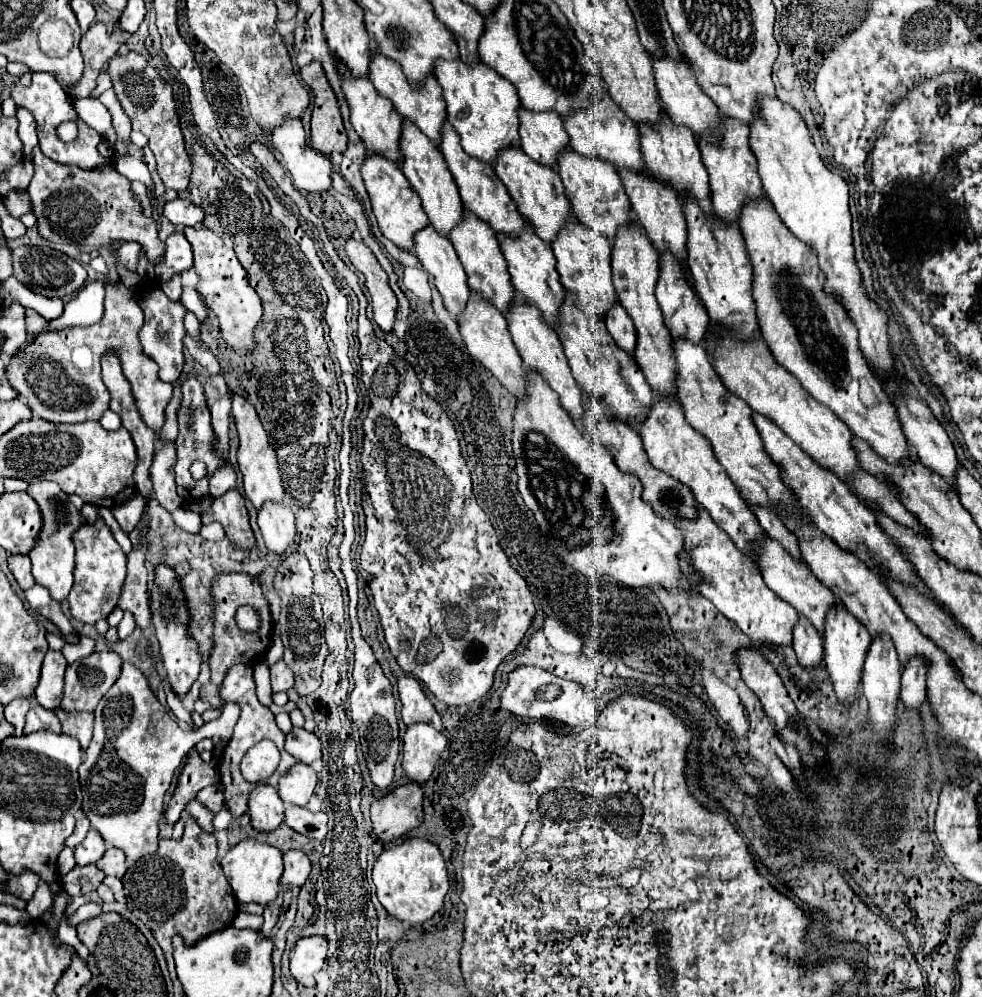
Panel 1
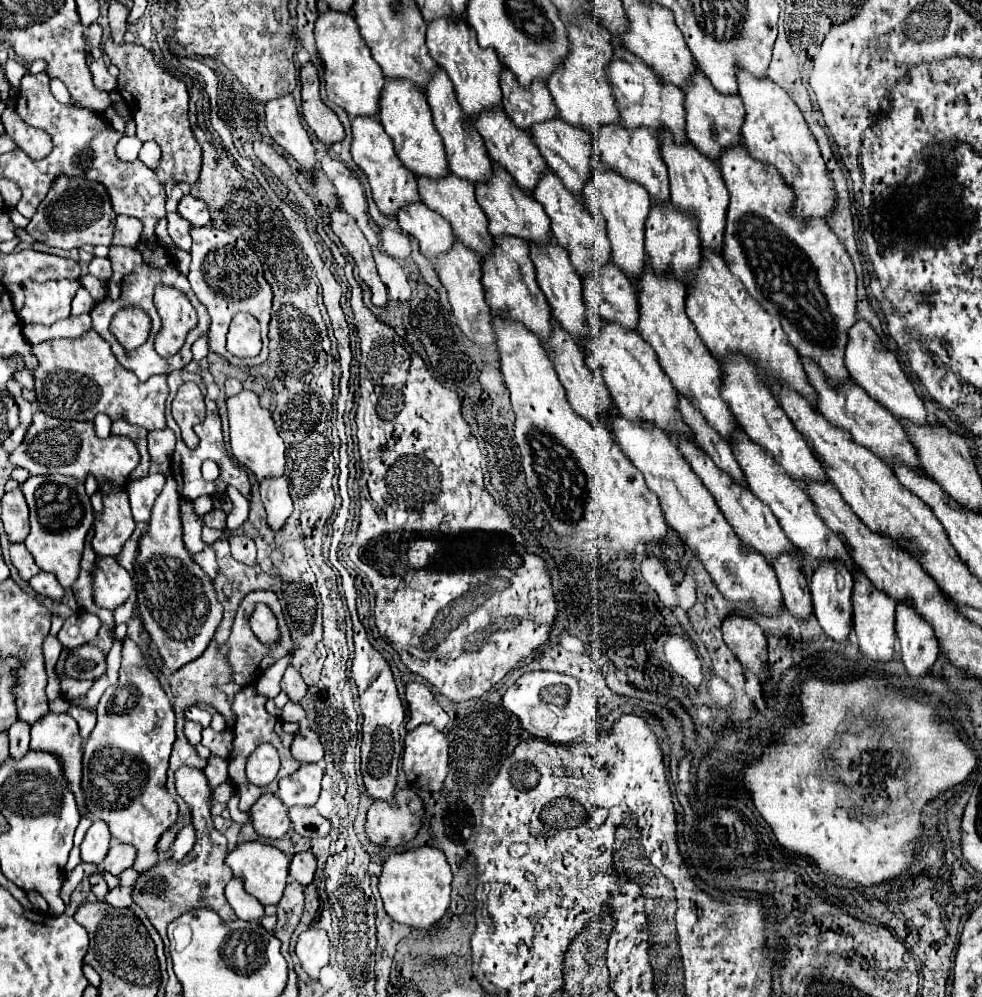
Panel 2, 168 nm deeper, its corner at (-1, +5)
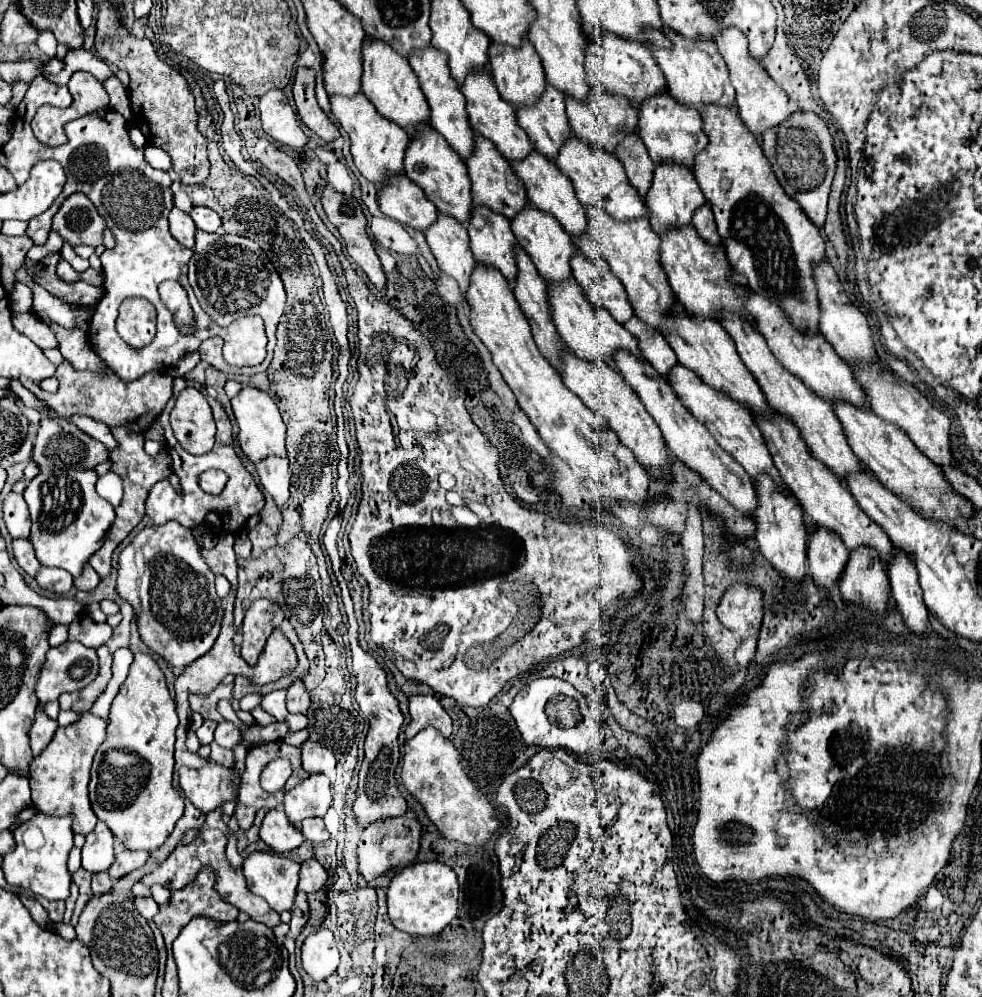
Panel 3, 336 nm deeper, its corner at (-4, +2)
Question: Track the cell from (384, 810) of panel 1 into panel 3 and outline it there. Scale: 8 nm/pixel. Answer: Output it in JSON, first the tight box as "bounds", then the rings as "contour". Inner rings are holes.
{"bounds":[358,810,422,884],"contour":[[[408,810],[404,816],[378,820],[376,824],[368,826],[362,832],[360,844],[358,844],[358,864],[360,864],[358,870],[364,876],[364,880],[370,884],[372,880],[380,878],[382,874],[386,874],[392,868],[410,866],[418,854],[418,848],[420,848],[420,834],[422,834],[422,828],[420,828],[416,814],[412,810]]]}

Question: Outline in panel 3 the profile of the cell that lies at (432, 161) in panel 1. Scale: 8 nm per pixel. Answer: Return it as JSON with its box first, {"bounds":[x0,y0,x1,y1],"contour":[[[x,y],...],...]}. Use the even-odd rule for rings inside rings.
{"bounds":[360,36,430,134],"contour":[[[366,36],[362,42],[362,78],[360,78],[362,92],[370,98],[376,110],[402,126],[408,134],[416,132],[416,126],[430,120],[430,106],[420,90],[418,76],[410,68],[408,60],[400,56],[396,50],[390,48],[388,42],[376,40]]]}

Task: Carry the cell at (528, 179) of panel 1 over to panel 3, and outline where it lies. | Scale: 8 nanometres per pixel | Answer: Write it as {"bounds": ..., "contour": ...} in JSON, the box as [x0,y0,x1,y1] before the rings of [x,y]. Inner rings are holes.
{"bounds":[460,72,534,160],"contour":[[[472,72],[472,76],[464,78],[464,86],[460,88],[462,88],[462,94],[466,96],[466,110],[468,110],[470,126],[478,134],[492,140],[494,146],[500,148],[506,160],[522,160],[528,156],[528,152],[532,152],[534,148],[532,142],[522,132],[522,128],[516,124],[516,108],[512,108],[512,104],[508,104],[500,96],[500,92],[496,92],[496,84],[492,84],[490,72]]]}

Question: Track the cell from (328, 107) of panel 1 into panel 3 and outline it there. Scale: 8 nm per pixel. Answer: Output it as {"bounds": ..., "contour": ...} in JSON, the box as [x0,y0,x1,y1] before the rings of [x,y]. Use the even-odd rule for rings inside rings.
{"bounds":[294,68,340,142],"contour":[[[298,68],[294,76],[294,104],[298,110],[300,120],[316,132],[324,142],[334,142],[340,132],[334,122],[322,112],[314,96],[314,70],[312,68]]]}

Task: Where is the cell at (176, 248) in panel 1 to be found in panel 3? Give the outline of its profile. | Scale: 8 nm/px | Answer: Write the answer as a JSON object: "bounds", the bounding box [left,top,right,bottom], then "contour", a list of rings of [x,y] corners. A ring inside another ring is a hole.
{"bounds":[168,208,196,248],"contour":[[[172,208],[168,220],[170,220],[170,232],[172,232],[172,236],[182,246],[194,248],[194,232],[196,232],[196,226],[194,226],[192,218],[186,212],[182,212],[178,208]]]}

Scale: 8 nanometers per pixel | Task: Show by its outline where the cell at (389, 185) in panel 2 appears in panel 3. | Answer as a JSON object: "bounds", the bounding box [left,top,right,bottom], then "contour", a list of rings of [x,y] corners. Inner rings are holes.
{"bounds":[330,94,410,186],"contour":[[[332,94],[330,108],[332,108],[334,118],[340,122],[340,126],[350,136],[354,164],[364,178],[368,178],[376,186],[382,186],[382,184],[386,184],[390,174],[404,172],[404,152],[410,142],[410,136],[404,132],[404,128],[400,128],[392,120],[380,116],[380,112],[376,112],[376,106],[364,94],[356,94],[356,96]]]}

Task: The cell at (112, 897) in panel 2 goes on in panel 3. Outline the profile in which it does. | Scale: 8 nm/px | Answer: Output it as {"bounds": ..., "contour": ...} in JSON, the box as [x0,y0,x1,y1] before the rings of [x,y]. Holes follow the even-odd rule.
{"bounds":[134,898,158,920],"contour":[[[136,898],[134,904],[136,904],[138,912],[146,916],[146,920],[152,920],[156,916],[156,912],[158,912],[158,904],[152,898]]]}

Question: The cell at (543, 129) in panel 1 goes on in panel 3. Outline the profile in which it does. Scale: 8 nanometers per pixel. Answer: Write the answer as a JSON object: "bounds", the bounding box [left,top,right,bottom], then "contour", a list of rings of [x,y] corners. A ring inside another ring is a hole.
{"bounds":[488,42,546,108],"contour":[[[530,42],[524,44],[524,48],[510,48],[506,44],[490,44],[488,56],[490,56],[488,62],[492,68],[494,82],[506,102],[510,102],[512,106],[518,108],[524,104],[534,104],[538,100],[538,96],[544,92],[546,76],[544,76],[542,64],[540,64],[540,56],[536,56],[534,46]]]}

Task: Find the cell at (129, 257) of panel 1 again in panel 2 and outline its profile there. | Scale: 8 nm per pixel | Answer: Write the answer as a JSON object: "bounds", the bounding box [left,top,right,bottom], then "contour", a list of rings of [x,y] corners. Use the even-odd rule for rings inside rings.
{"bounds":[115,215,141,247],"contour":[[[117,215],[115,221],[117,229],[115,229],[115,243],[117,245],[125,245],[125,247],[133,247],[139,241],[141,235],[141,221],[137,221],[137,217],[125,217],[125,215]]]}

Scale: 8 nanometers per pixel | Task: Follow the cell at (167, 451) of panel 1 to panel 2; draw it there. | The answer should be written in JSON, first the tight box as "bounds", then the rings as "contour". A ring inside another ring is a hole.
{"bounds":[133,475,223,673],"contour":[[[167,475],[165,487],[151,511],[149,529],[139,539],[139,553],[133,565],[137,573],[137,605],[143,627],[157,645],[165,667],[173,673],[203,655],[223,615],[211,579],[193,563],[181,535],[177,481],[173,475]]]}

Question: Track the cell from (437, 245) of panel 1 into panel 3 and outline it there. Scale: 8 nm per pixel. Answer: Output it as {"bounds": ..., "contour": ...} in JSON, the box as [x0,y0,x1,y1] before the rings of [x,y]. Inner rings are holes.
{"bounds":[378,174,438,232],"contour":[[[404,174],[392,176],[384,188],[378,188],[378,206],[386,216],[402,224],[410,224],[422,232],[438,216],[436,206],[426,200],[422,188],[416,182],[408,180]]]}

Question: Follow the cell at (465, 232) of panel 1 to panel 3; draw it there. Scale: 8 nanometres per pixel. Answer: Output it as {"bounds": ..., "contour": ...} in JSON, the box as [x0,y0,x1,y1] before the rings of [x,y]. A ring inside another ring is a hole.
{"bounds":[404,124,472,222],"contour":[[[424,124],[412,136],[406,156],[404,156],[404,170],[410,180],[414,180],[426,194],[426,198],[444,214],[454,216],[458,222],[468,222],[472,196],[470,196],[470,178],[466,164],[462,158],[450,148],[450,144],[432,128],[432,124]]]}

